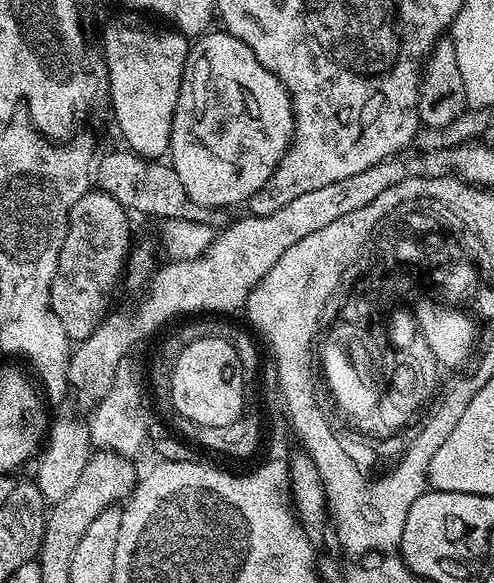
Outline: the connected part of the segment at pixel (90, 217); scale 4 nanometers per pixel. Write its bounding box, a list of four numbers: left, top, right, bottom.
[51,188,133,344]

